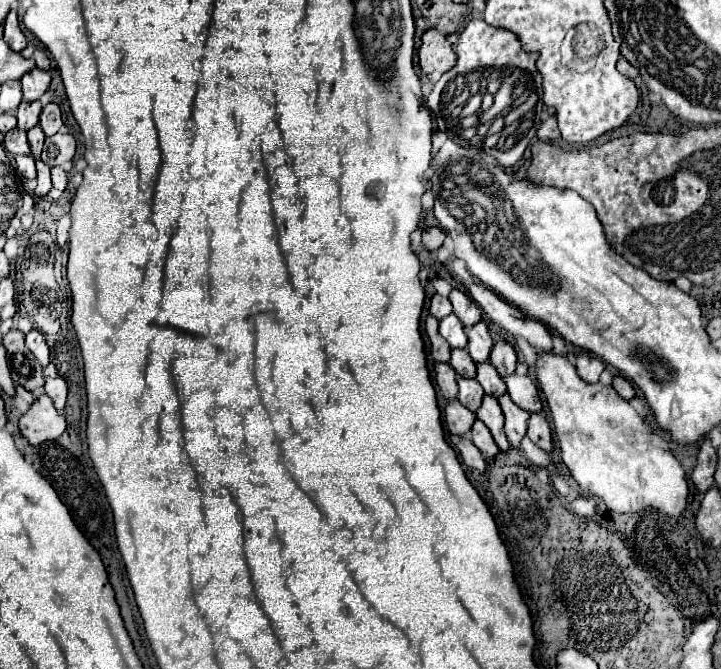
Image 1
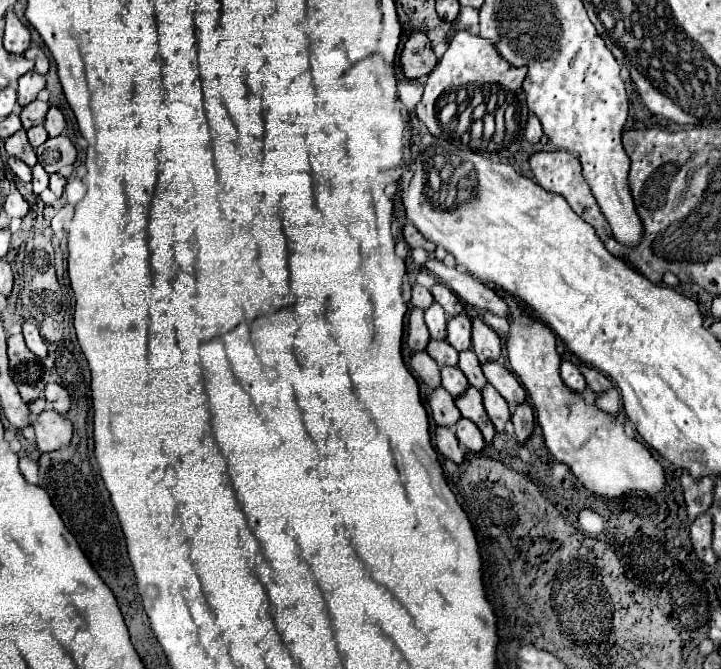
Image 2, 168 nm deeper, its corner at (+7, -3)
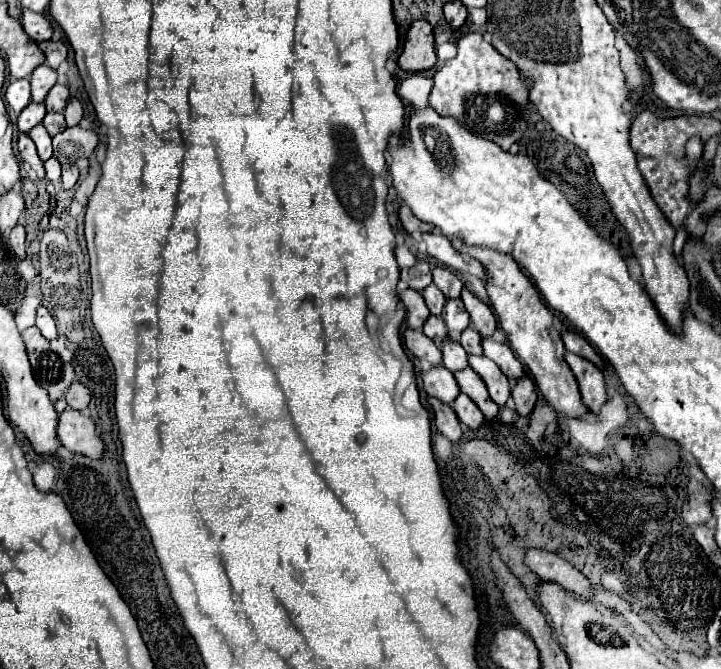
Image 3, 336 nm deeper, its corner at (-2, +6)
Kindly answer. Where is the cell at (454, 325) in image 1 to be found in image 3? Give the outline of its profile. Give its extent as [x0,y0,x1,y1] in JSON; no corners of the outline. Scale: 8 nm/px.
[423,284,447,316]

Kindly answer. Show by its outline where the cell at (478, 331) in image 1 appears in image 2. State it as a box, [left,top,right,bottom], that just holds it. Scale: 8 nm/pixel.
[446,313,472,351]

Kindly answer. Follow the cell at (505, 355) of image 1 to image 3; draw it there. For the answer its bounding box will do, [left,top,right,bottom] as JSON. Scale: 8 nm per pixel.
[461,288,497,338]

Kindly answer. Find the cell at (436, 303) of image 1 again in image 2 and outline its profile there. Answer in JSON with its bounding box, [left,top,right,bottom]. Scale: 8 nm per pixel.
[410,285,432,309]

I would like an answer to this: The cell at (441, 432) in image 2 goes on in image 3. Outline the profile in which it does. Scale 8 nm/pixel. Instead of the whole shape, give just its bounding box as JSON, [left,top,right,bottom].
[429,398,463,442]

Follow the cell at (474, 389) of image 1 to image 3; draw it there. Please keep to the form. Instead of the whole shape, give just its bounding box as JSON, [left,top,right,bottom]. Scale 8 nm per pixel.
[443,340,467,372]

